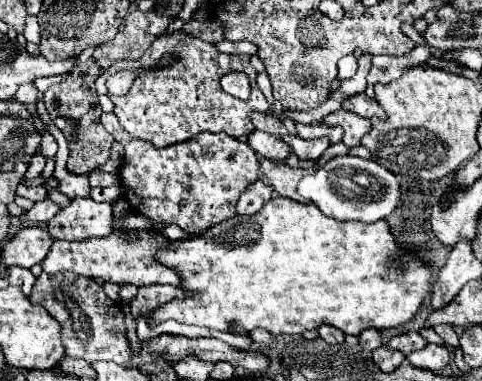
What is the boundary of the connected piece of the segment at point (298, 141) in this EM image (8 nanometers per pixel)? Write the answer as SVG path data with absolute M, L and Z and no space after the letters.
M284 136L282 138L286 144L290 144L290 148L292 148L292 152L300 158L300 160L308 160L308 158L312 158L312 160L316 160L316 158L320 158L324 152L326 152L326 148L330 146L330 142L326 140L326 138L318 138L318 140L302 140L302 138L298 138L298 136Z

